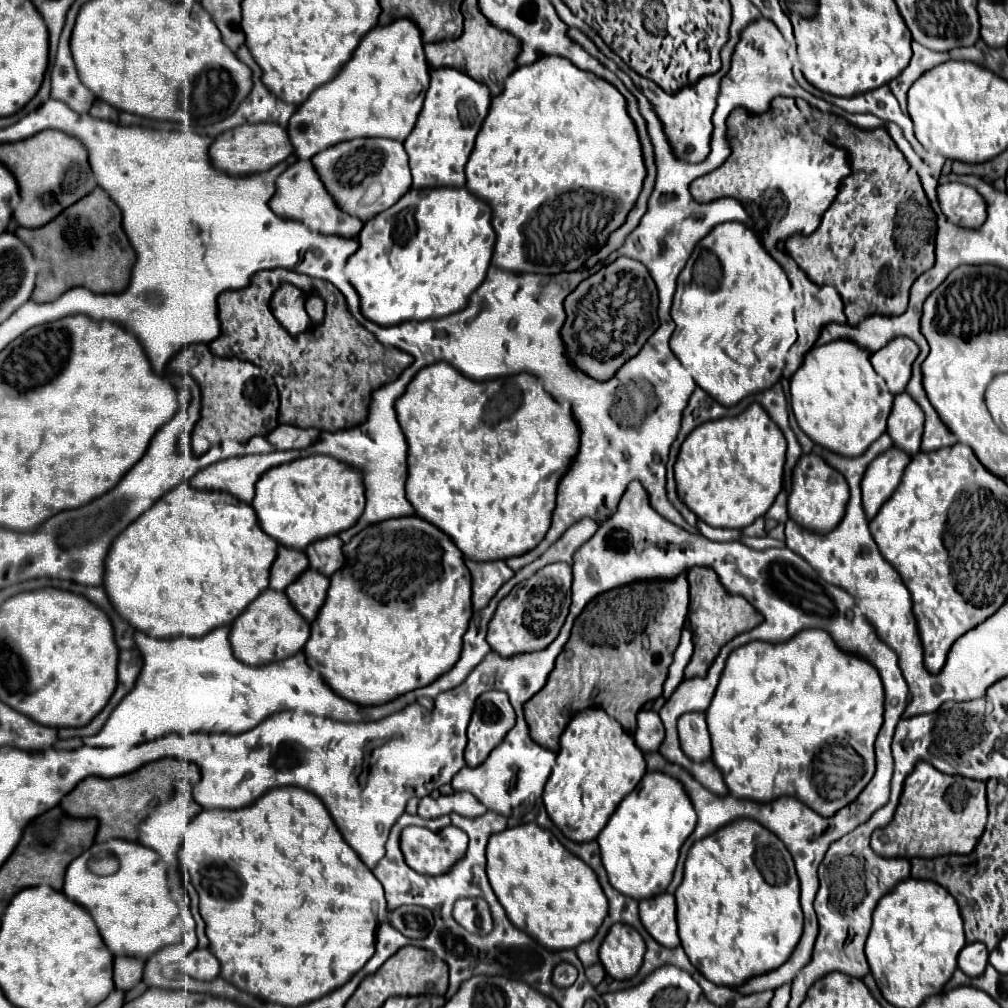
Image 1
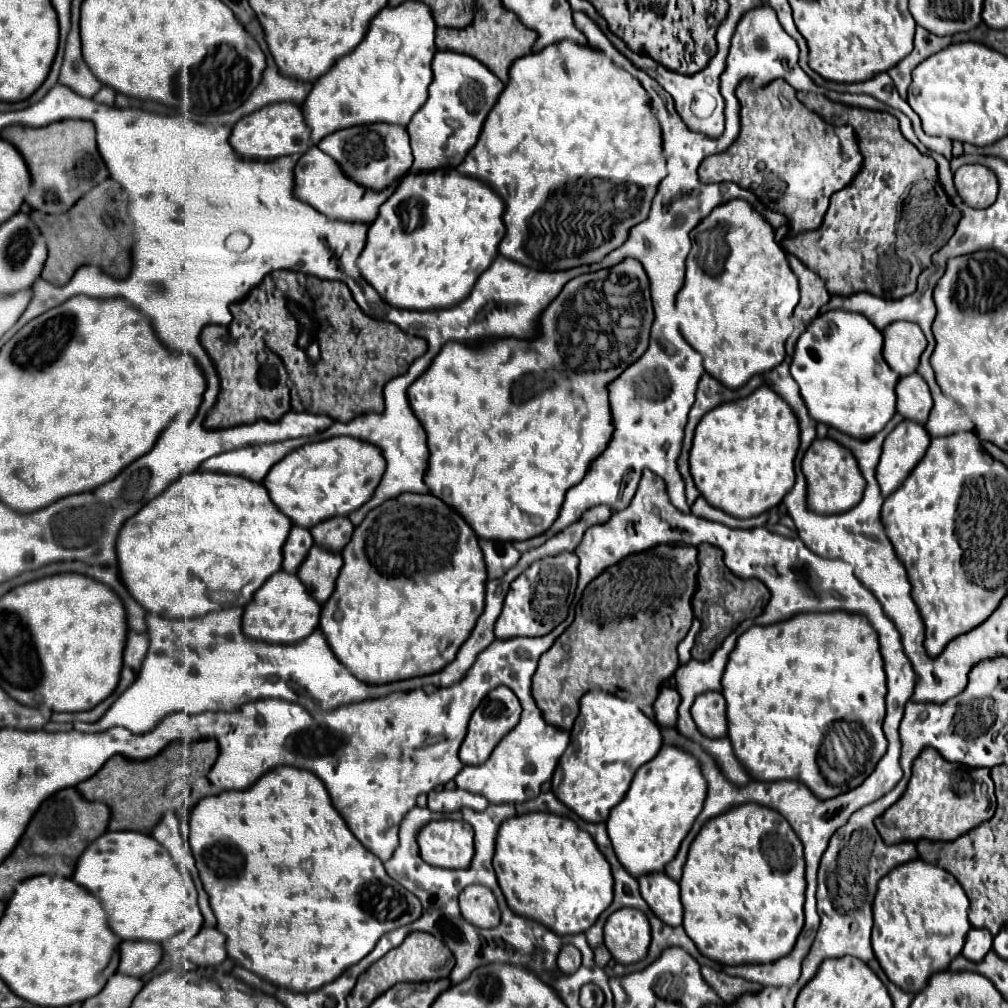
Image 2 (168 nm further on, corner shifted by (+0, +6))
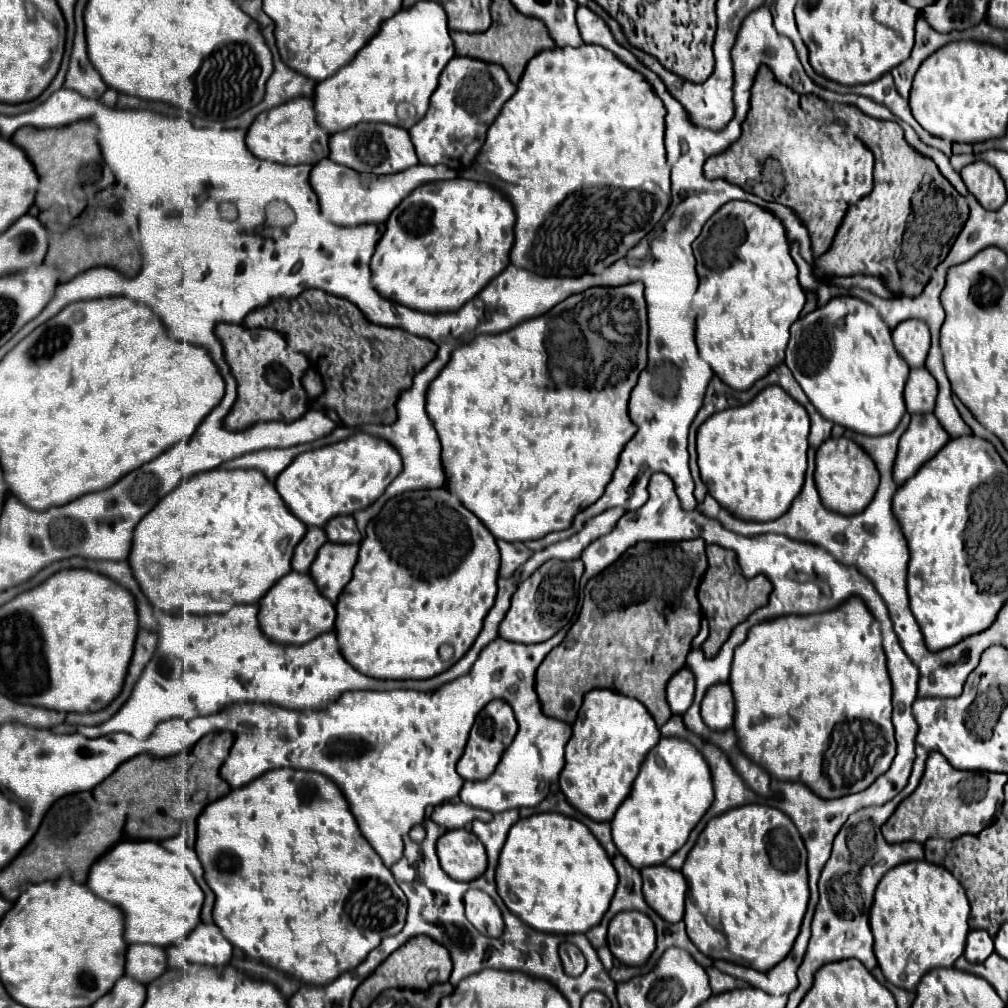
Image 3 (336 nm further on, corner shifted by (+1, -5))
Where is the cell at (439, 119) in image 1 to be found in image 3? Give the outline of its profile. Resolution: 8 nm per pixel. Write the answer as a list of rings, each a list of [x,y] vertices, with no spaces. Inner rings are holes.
[[[454,56],[438,78],[438,88],[430,98],[426,116],[408,130],[420,164],[444,164],[448,168],[466,170],[482,148],[488,126],[494,122],[494,118],[500,114],[500,108],[514,92],[516,86],[508,80],[500,66]]]

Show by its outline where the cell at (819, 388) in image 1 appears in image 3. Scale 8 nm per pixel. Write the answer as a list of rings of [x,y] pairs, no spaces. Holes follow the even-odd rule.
[[[842,296],[792,324],[786,366],[826,420],[864,436],[882,436],[892,432],[906,412],[902,392],[910,372],[894,352],[890,334],[874,306]]]

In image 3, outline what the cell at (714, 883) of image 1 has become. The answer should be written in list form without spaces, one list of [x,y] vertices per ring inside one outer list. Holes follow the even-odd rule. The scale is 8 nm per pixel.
[[[746,804],[712,818],[690,850],[682,876],[688,884],[684,924],[692,944],[712,960],[732,960],[738,966],[766,972],[784,960],[800,932],[808,904],[806,848],[792,820],[778,808]]]

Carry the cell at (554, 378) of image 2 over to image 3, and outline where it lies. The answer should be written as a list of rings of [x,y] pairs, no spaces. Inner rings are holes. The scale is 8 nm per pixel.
[[[630,282],[626,286],[614,286],[614,288],[610,286],[588,288],[584,292],[568,296],[564,302],[556,304],[546,314],[526,320],[508,332],[494,336],[480,334],[472,342],[456,348],[450,356],[450,362],[432,380],[426,392],[426,414],[432,420],[442,444],[442,466],[446,474],[446,488],[450,488],[450,492],[454,492],[458,500],[462,500],[462,504],[466,504],[466,508],[470,508],[484,522],[484,526],[492,532],[496,540],[528,542],[536,538],[540,540],[550,532],[570,528],[576,512],[594,504],[602,496],[618,464],[622,448],[636,432],[636,426],[628,418],[628,398],[638,382],[640,372],[646,368],[648,362],[646,348],[648,348],[648,318],[646,318],[642,282]]]

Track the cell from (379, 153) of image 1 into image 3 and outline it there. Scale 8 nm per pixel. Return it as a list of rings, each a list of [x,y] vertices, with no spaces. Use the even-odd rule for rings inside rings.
[[[374,122],[358,124],[350,130],[332,134],[328,158],[334,160],[336,164],[348,166],[360,174],[376,174],[376,176],[398,174],[398,172],[404,172],[418,164],[414,146],[404,128],[394,128],[390,124],[374,124]]]

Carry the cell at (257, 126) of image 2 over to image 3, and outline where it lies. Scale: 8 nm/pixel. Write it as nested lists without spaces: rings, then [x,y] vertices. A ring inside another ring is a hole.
[[[296,98],[256,116],[246,134],[248,150],[260,158],[280,164],[316,164],[328,156],[328,134],[314,120],[310,98]]]

